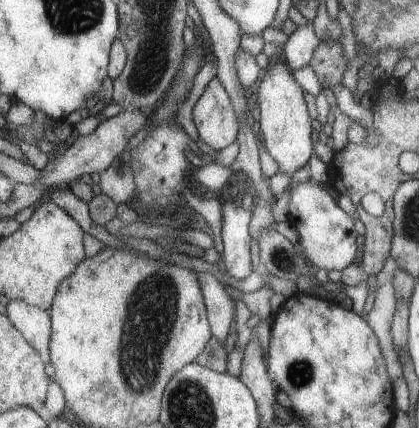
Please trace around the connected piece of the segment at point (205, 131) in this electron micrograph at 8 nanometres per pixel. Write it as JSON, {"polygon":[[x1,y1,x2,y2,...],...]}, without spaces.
{"polygon":[[211,76,193,111,200,139,219,151,237,141,240,119,222,79]]}

